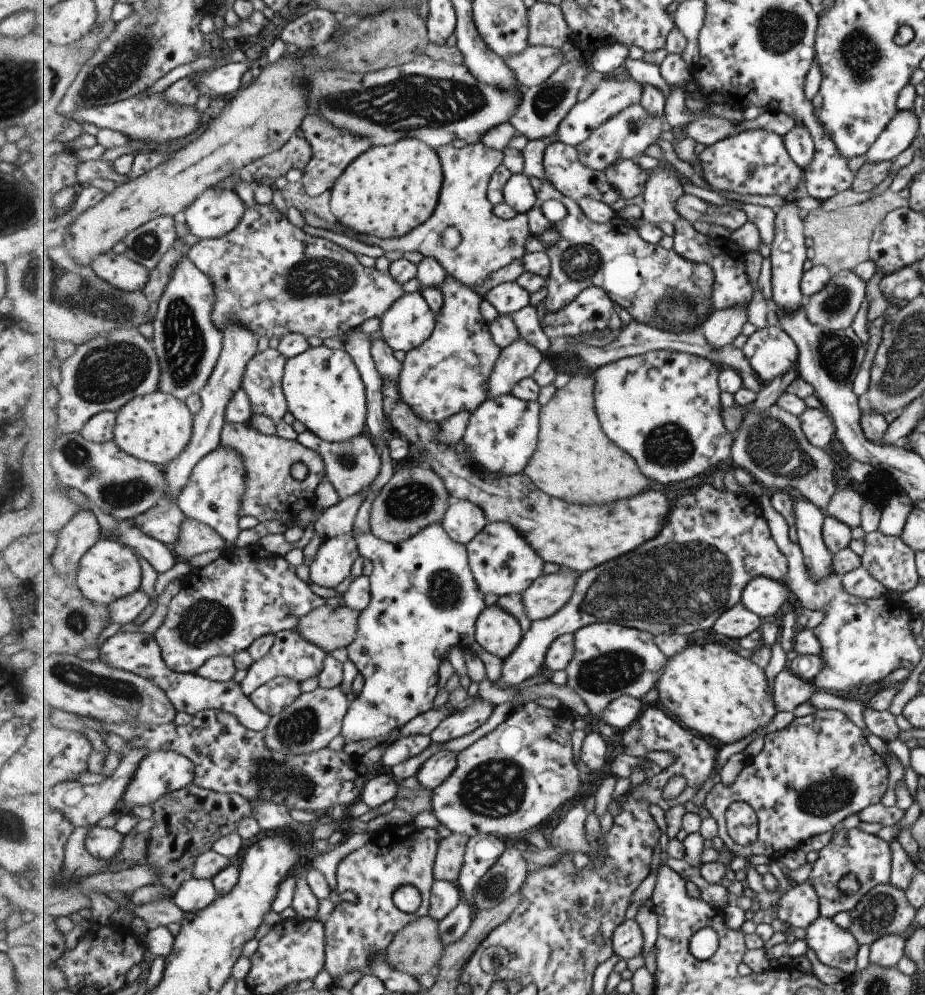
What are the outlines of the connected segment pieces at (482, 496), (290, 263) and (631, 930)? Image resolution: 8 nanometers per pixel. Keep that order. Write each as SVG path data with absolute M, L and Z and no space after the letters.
M384 379L382 391L384 409L393 430L418 448L425 462L445 481L451 496L459 501L473 501L473 504L478 504L491 524L513 525L528 539L528 543L540 553L545 562L583 573L637 550L648 540L660 535L668 522L673 504L659 490L643 491L639 495L616 500L605 506L582 506L551 498L544 490L537 488L531 477L524 472L514 475L485 472L483 468L472 463L464 438L456 445L448 445L439 438L440 424L422 419L422 416L402 399L398 383Z
M273 205L248 208L235 230L218 239L201 239L192 246L188 258L212 278L217 297L212 317L223 332L231 321L237 321L252 328L258 337L277 336L281 340L289 333L301 333L307 338L318 336L323 340L331 336L341 337L369 318L381 319L405 294L403 283L395 280L389 272L362 266L356 254L327 238L307 234L291 224L287 214L283 216Z
M627 919L621 923L613 933L612 948L613 953L626 960L631 960L643 952L645 936L640 924L634 919Z

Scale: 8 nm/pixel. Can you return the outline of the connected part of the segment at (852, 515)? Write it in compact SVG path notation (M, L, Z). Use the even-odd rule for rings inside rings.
M850 488L837 489L829 499L825 516L844 522L849 528L860 525L860 510L866 497Z

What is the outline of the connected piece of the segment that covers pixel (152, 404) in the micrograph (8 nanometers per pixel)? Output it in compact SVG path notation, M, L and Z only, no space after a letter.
M160 390L130 400L117 414L114 441L118 447L161 468L180 457L191 442L195 415L184 401Z

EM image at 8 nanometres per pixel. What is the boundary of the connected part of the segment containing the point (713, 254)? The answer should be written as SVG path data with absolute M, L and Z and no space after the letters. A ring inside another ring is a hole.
M687 219L679 220L673 226L675 228L673 236L675 252L694 263L707 263L714 270L716 276L712 292L714 312L749 304L753 298L753 286L749 282L749 276L747 276L744 250L730 240L714 239L697 232Z

